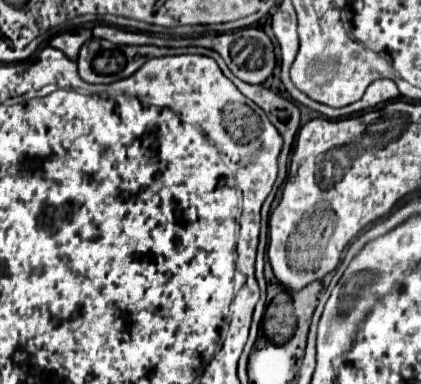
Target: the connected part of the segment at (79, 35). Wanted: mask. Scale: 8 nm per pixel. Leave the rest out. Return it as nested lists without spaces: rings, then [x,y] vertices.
[[[79,30],[79,32],[63,32],[55,36],[49,44],[57,50],[61,50],[67,58],[75,60],[79,54],[79,48],[91,38],[91,30]]]

